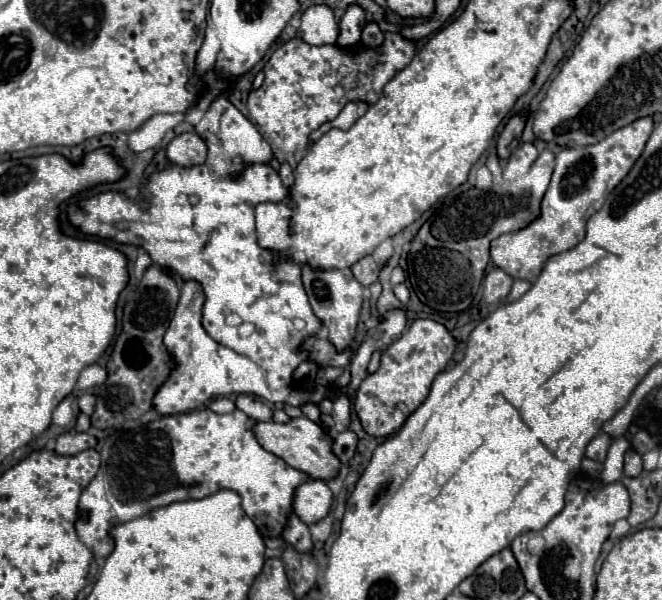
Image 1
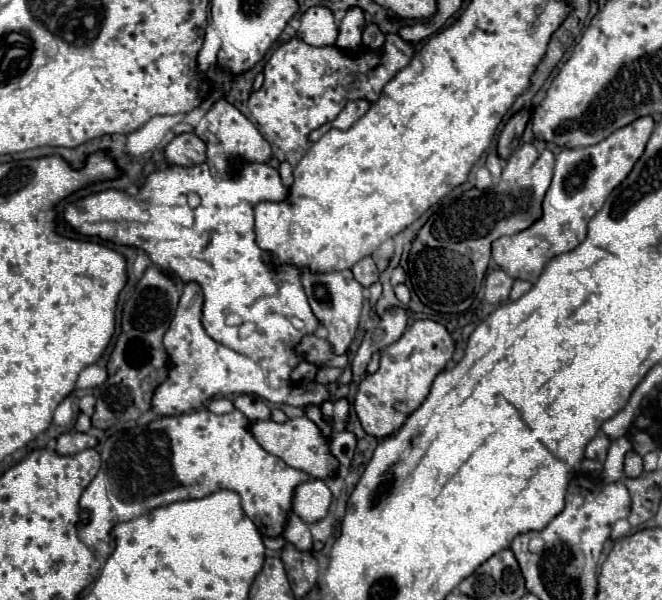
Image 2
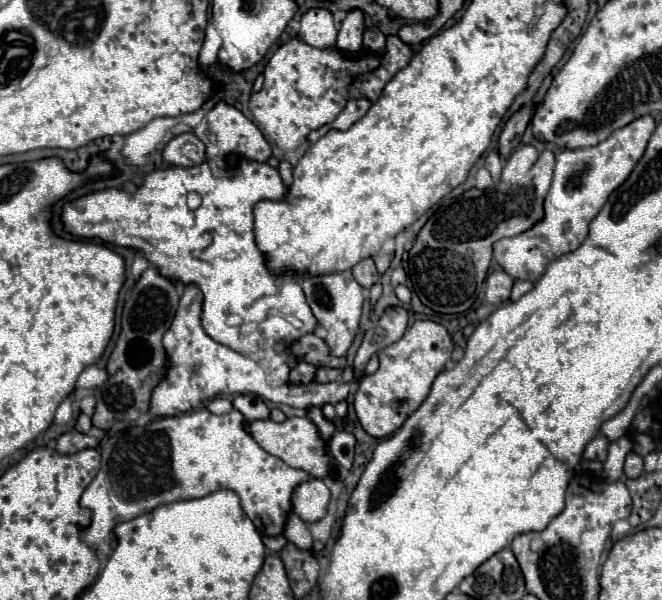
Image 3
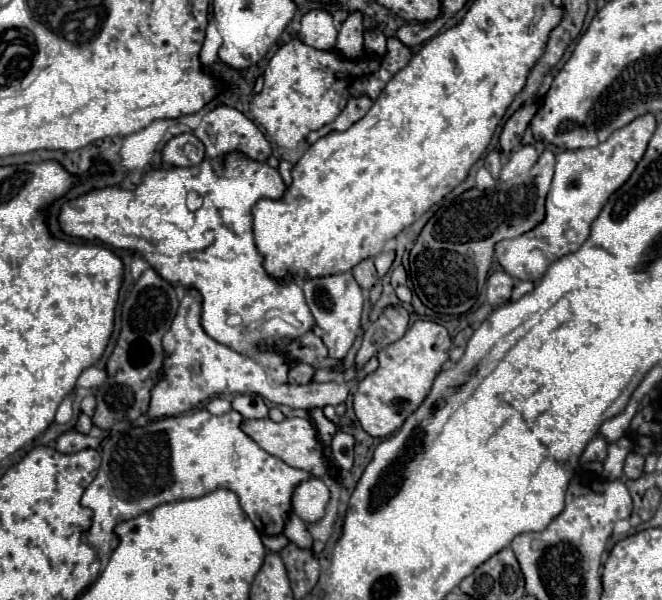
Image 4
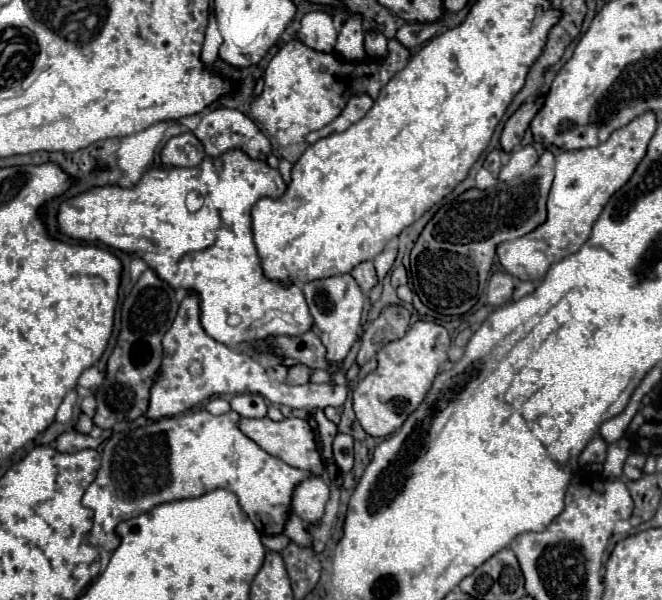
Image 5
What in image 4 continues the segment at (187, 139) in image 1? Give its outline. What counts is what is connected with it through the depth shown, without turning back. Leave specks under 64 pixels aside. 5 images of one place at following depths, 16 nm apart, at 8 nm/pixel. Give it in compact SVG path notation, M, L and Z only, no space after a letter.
M192 132L174 136L162 150L162 160L172 166L196 166L204 158L204 144Z

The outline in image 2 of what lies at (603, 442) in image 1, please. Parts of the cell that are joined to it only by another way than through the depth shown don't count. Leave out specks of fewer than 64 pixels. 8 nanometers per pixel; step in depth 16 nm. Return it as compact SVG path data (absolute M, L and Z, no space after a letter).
M598 434L586 448L586 458L590 460L598 460L598 462L604 462L606 460L606 452L608 452L608 446L610 446L610 438L606 434Z

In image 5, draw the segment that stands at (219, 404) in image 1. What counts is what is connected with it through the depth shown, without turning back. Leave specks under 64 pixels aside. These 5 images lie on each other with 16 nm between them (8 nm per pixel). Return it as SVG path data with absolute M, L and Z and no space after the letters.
M212 398L206 404L206 410L212 412L212 414L226 414L230 410L230 402L226 398Z

